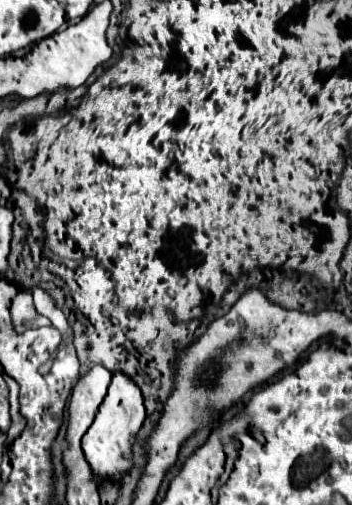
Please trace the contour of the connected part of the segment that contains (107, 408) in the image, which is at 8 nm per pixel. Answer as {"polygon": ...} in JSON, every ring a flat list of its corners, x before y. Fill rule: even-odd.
{"polygon":[[120,371,114,373,108,393,96,413,96,419,82,437,82,451,86,455,86,461,92,469,92,477,98,487,102,487,106,481,122,481,124,475,130,473,132,439,142,429,144,419,146,419,146,409,138,385,130,381,124,373]]}

